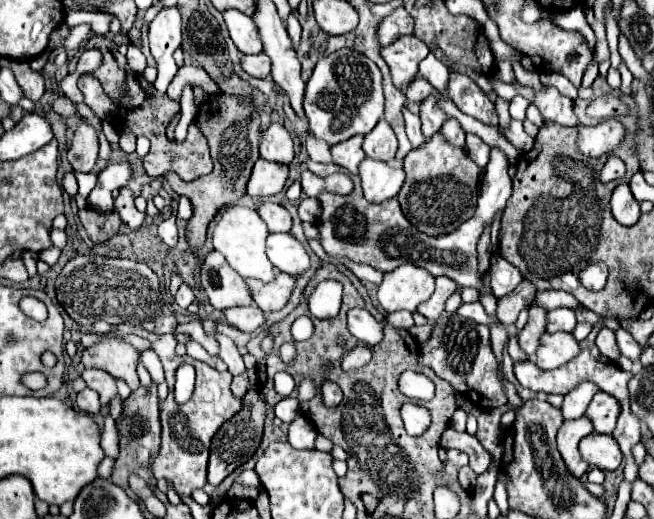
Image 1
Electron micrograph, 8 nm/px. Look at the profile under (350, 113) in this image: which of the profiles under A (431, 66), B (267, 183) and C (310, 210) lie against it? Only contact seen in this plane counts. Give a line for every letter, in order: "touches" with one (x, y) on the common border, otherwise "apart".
A: apart
B: apart
C: apart

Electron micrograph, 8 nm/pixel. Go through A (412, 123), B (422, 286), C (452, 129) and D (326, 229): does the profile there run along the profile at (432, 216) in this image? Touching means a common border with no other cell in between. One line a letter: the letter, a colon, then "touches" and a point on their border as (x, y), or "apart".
A: touches (421, 145)
B: apart
C: touches (450, 141)
D: touches (425, 232)

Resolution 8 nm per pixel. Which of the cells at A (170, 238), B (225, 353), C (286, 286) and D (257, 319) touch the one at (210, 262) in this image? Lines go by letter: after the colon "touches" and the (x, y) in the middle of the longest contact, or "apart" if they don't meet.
A: apart
B: apart
C: touches (249, 290)
D: touches (237, 306)

